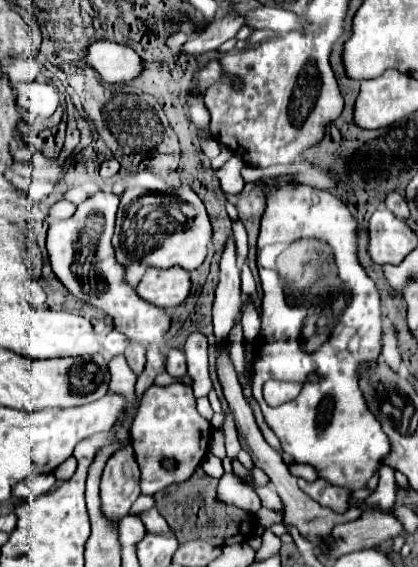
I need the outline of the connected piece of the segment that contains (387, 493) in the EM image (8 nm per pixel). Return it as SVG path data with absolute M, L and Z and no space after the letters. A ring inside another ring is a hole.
M388 465L380 467L380 481L378 487L370 497L364 499L364 505L360 507L366 511L368 507L380 507L380 509L390 509L396 501L396 481L394 481L394 469L388 469Z

